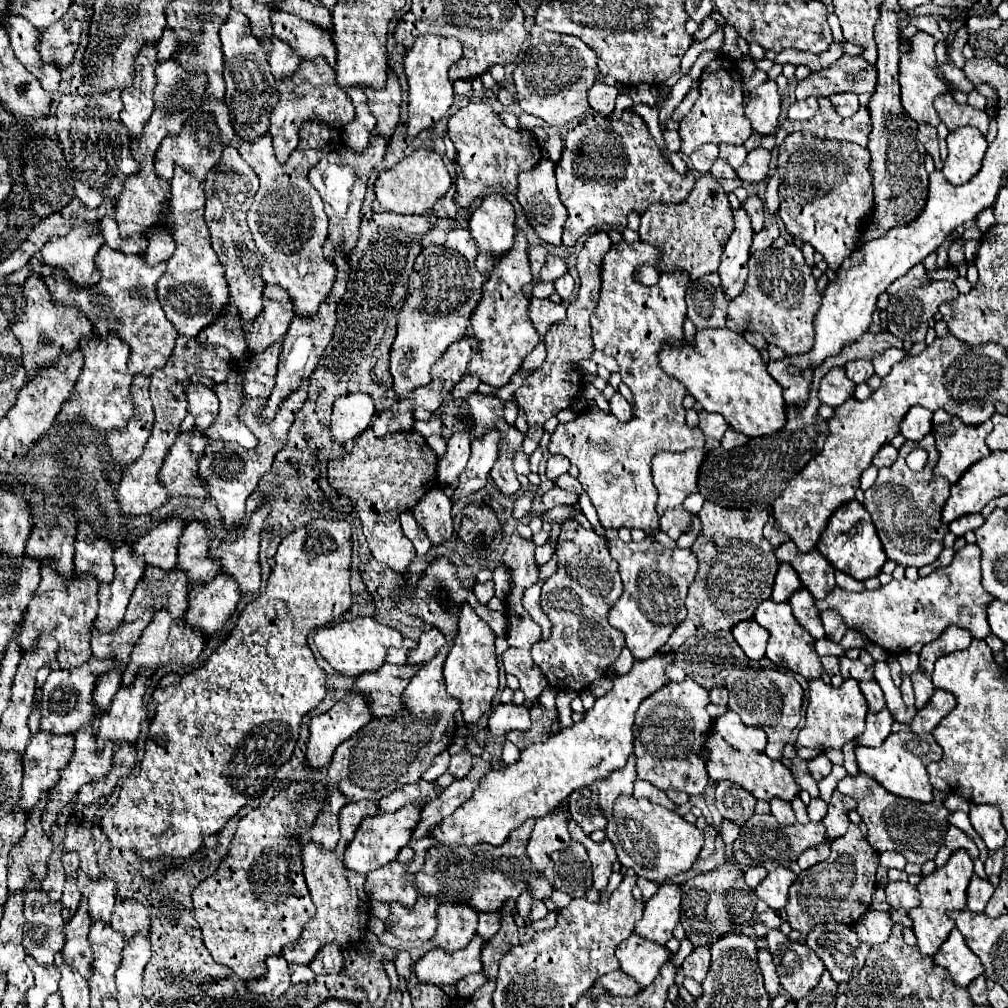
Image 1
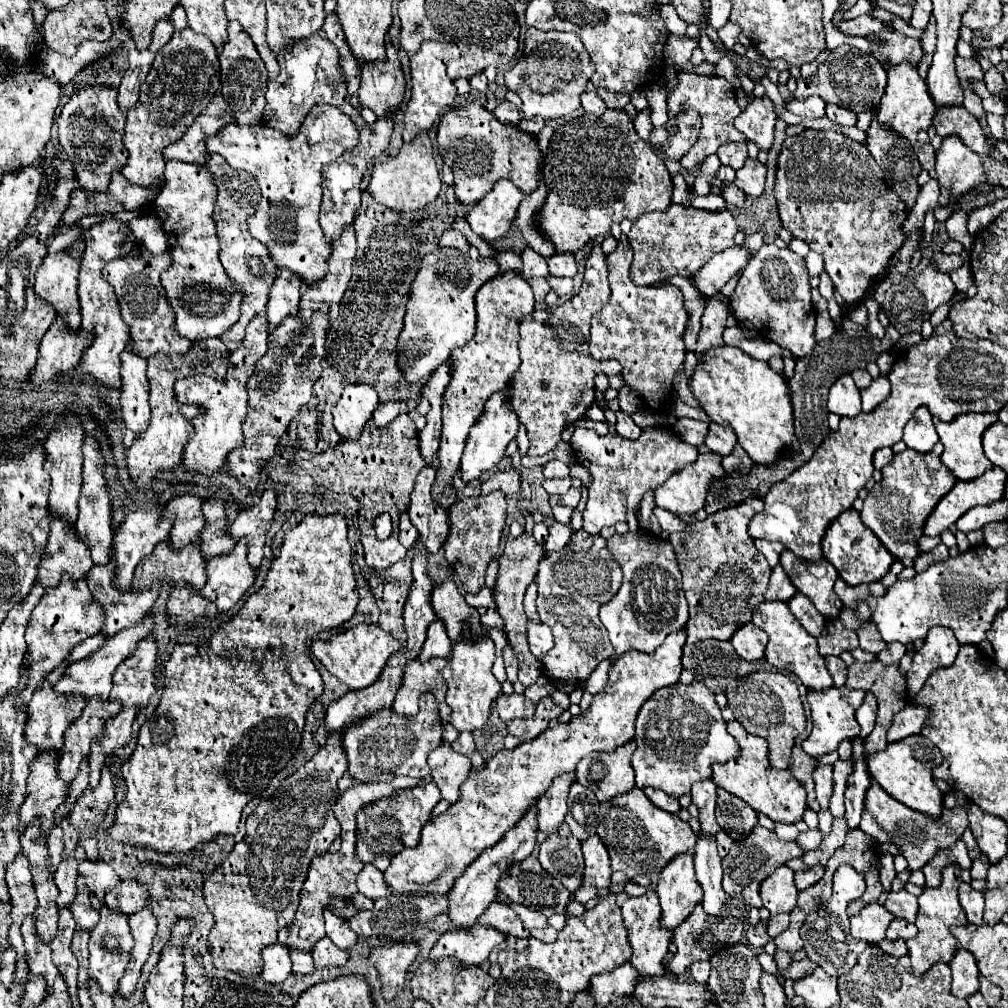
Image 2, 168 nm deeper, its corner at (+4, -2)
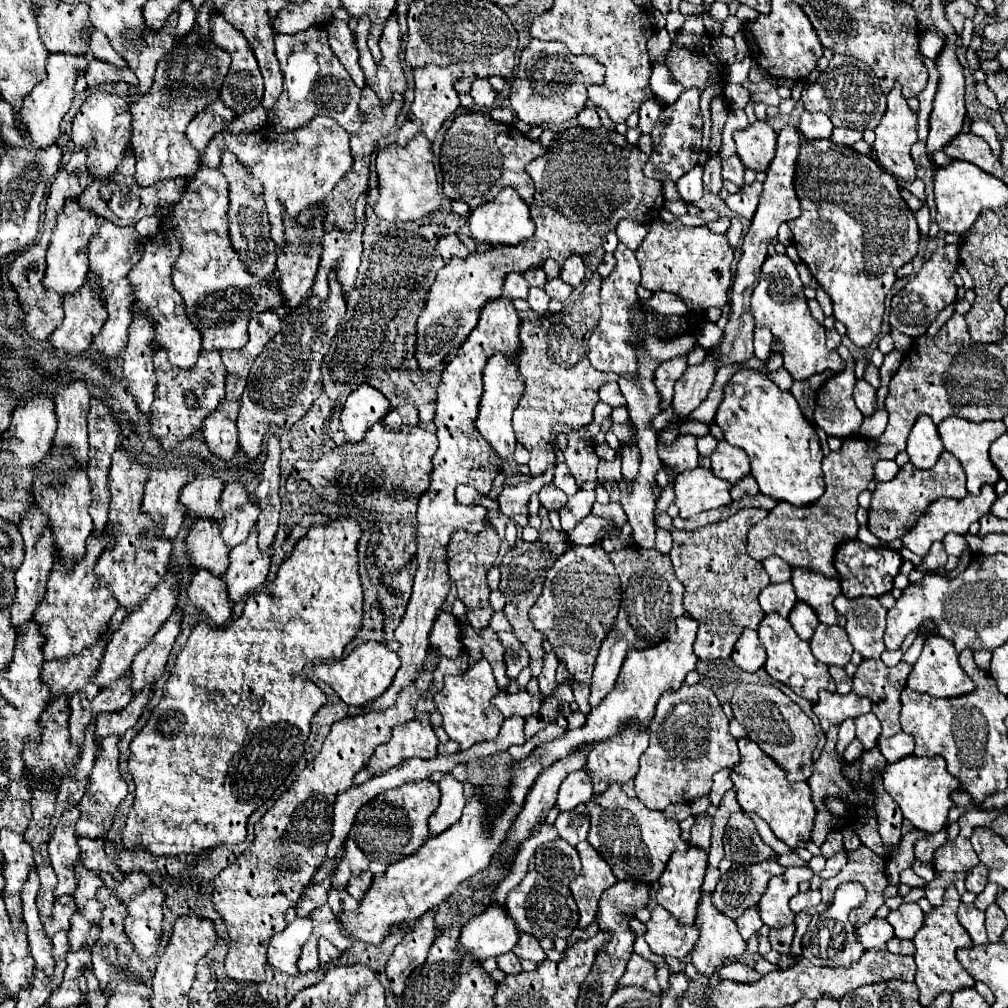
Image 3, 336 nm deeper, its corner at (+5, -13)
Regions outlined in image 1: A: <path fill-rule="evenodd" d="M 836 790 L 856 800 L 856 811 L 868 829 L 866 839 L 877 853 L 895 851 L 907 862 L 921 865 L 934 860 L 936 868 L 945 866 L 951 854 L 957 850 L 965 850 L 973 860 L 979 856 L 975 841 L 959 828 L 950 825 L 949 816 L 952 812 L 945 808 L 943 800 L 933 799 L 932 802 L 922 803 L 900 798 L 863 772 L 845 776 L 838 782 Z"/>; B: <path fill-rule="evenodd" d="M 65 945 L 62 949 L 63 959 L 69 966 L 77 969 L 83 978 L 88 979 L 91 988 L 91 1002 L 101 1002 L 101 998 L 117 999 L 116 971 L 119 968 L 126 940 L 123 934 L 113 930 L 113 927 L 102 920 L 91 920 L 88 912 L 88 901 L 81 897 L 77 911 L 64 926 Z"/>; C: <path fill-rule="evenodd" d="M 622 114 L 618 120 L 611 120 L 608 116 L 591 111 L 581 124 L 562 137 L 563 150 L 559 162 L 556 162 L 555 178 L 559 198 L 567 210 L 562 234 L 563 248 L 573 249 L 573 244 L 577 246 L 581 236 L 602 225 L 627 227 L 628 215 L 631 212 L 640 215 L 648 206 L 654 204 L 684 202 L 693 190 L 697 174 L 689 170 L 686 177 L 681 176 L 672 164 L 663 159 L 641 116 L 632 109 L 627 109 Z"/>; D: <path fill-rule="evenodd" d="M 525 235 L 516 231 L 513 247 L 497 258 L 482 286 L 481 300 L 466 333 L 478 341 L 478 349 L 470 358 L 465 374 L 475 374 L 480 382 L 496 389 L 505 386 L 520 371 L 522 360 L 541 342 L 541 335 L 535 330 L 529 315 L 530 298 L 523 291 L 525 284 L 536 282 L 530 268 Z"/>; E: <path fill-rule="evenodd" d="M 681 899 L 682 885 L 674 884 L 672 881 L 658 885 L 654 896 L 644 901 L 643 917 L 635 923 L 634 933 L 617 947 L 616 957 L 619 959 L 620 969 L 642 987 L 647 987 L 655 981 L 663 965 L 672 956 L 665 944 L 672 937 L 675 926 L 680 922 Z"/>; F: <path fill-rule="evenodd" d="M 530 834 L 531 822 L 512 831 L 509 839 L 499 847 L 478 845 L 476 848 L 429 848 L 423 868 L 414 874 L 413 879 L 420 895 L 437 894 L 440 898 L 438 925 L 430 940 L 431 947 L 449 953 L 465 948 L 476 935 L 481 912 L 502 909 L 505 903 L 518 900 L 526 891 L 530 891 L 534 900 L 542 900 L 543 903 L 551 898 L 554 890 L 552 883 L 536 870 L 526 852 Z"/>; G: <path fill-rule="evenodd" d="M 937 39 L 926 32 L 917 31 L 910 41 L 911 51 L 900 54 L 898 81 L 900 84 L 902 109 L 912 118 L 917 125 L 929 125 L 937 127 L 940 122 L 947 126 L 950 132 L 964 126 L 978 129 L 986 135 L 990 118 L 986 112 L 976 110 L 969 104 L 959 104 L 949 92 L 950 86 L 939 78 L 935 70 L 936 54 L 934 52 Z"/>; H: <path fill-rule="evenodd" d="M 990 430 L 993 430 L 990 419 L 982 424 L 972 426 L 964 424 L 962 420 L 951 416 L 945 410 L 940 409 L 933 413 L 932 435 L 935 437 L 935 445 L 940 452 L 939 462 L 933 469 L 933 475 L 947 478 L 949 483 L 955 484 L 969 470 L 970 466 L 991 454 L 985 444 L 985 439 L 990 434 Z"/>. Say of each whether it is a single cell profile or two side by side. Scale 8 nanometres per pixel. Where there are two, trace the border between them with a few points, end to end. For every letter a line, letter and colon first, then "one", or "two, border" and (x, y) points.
A: two, border (950, 825), (946, 830), (942, 844), (934, 855), (934, 859)
B: two, border (92, 921), (87, 936), (93, 953), (89, 978)
C: one
D: one
E: two, border (634, 933), (649, 938), (664, 945)
F: two, border (440, 902), (468, 902), (480, 912)
G: two, border (948, 92), (939, 95), (933, 101), (933, 109), (941, 121)
H: one

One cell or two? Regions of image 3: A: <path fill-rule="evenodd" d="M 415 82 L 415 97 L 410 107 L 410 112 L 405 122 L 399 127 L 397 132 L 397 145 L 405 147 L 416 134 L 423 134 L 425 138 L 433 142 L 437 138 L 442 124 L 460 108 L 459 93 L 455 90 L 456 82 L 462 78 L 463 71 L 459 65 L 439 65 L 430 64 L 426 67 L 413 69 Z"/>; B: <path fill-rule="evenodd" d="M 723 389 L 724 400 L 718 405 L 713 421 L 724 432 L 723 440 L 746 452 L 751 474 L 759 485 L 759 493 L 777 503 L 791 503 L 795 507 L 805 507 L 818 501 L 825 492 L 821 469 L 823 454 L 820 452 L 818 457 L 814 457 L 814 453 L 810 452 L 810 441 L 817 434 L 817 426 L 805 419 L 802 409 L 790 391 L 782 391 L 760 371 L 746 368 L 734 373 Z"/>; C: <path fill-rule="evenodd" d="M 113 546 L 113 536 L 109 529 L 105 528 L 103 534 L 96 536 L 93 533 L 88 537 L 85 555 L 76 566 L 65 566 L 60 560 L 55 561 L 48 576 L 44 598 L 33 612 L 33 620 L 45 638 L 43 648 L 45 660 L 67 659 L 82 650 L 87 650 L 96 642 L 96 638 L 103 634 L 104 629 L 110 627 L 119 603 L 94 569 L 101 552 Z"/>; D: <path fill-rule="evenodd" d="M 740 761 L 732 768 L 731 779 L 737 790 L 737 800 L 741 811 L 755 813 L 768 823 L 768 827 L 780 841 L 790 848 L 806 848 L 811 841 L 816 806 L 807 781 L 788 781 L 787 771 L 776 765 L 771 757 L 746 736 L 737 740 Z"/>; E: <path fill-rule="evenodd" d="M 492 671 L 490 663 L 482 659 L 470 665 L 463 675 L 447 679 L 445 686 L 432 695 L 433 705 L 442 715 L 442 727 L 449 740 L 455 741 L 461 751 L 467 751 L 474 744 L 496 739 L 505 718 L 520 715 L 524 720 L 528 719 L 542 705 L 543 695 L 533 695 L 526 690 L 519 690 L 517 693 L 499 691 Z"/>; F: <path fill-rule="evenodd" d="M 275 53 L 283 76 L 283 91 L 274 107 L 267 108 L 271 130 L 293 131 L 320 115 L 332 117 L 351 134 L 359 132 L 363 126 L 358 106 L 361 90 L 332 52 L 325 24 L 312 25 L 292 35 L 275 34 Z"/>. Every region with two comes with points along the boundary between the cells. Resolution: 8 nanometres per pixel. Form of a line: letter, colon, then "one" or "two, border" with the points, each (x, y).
A: one
B: one
C: one
D: one
E: two, border (499, 691), (491, 700), (504, 718)
F: one

